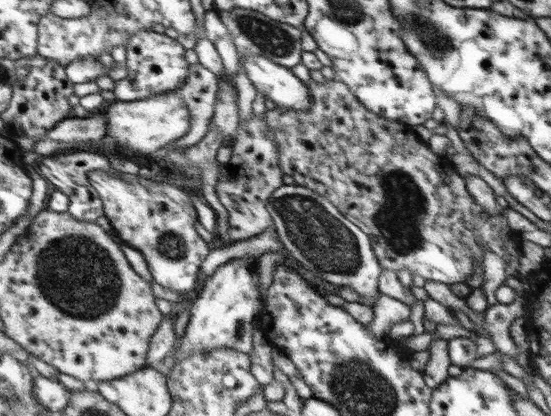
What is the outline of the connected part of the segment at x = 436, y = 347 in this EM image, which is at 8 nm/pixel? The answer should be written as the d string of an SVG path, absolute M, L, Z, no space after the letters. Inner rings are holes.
M441 337L431 341L431 347L428 349L431 354L430 359L423 371L428 387L439 388L450 379L449 367L452 361L450 360L449 342L450 340Z

